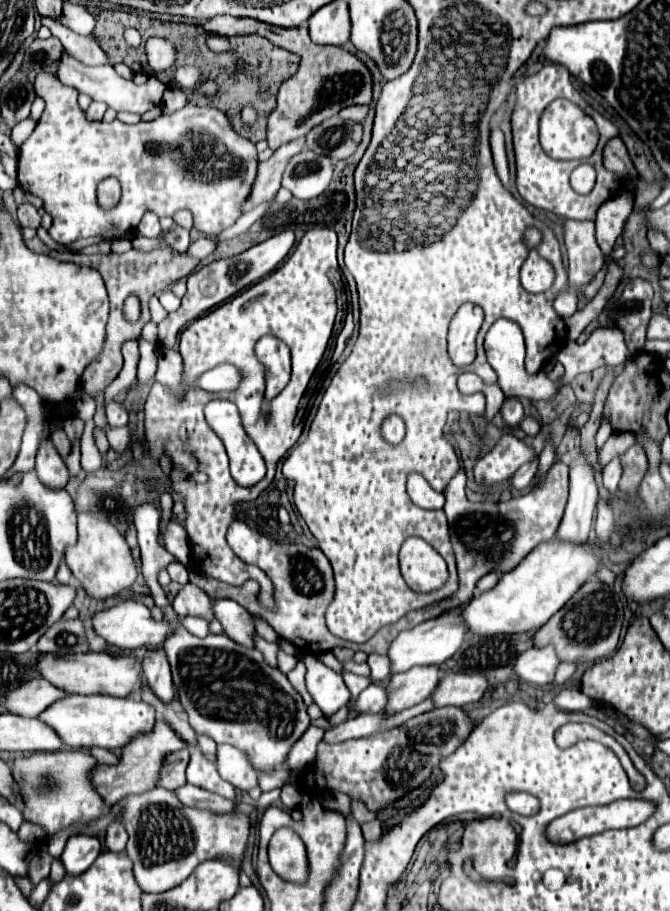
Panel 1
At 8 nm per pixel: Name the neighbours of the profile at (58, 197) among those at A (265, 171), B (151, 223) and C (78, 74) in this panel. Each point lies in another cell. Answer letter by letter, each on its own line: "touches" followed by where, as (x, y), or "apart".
A: touches (250, 188)
B: touches (144, 214)
C: touches (66, 84)

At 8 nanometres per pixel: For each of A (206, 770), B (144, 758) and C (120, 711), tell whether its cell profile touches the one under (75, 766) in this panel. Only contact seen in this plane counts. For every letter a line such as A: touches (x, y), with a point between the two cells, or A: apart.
A: apart
B: touches (95, 789)
C: touches (76, 749)

